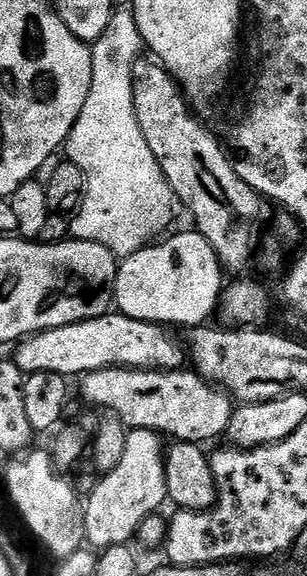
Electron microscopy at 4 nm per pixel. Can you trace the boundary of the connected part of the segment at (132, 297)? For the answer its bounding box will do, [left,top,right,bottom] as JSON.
[113,229,225,329]

